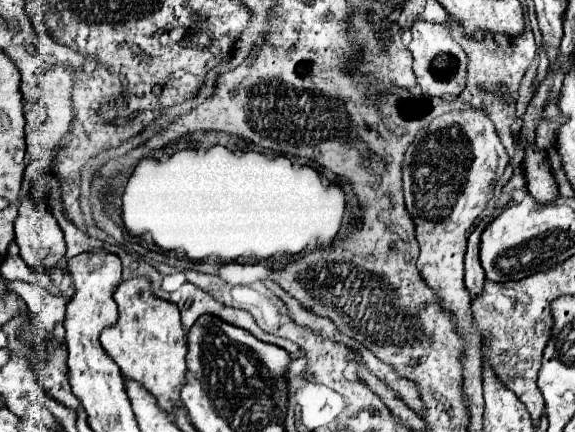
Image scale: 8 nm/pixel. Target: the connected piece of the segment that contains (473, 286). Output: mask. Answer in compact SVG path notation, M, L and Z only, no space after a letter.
M480 220L480 224L474 228L474 232L468 238L468 250L466 250L466 274L464 274L464 284L468 292L480 294L482 284L484 284L484 268L480 264L480 236L486 228L486 220Z

